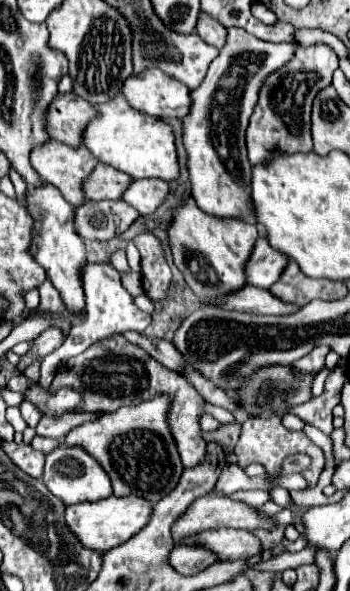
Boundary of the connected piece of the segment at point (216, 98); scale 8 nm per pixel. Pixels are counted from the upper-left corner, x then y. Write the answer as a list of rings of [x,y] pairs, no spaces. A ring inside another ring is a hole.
[[[229,28],[227,32],[227,44],[221,48],[219,58],[211,62],[207,78],[191,92],[191,114],[183,118],[183,144],[189,154],[189,174],[197,206],[217,218],[255,222],[253,200],[249,200],[251,164],[247,160],[245,130],[265,76],[277,72],[277,68],[293,58],[297,42],[263,42],[241,28]]]

